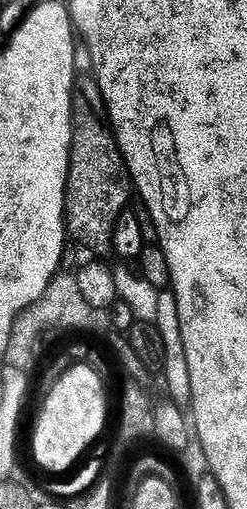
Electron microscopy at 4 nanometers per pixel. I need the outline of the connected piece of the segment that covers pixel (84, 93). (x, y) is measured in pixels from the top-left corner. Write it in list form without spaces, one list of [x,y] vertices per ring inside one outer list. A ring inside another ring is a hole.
[[[80,77],[75,92],[75,136],[71,141],[71,171],[67,177],[67,232],[87,250],[96,250],[96,255],[108,253],[111,250],[111,241],[115,232],[115,221],[128,209],[127,202],[133,198],[133,183],[131,171],[127,168],[127,160],[119,151],[119,142],[110,129],[105,128],[104,119],[100,111],[104,109],[103,95],[94,81]]]

